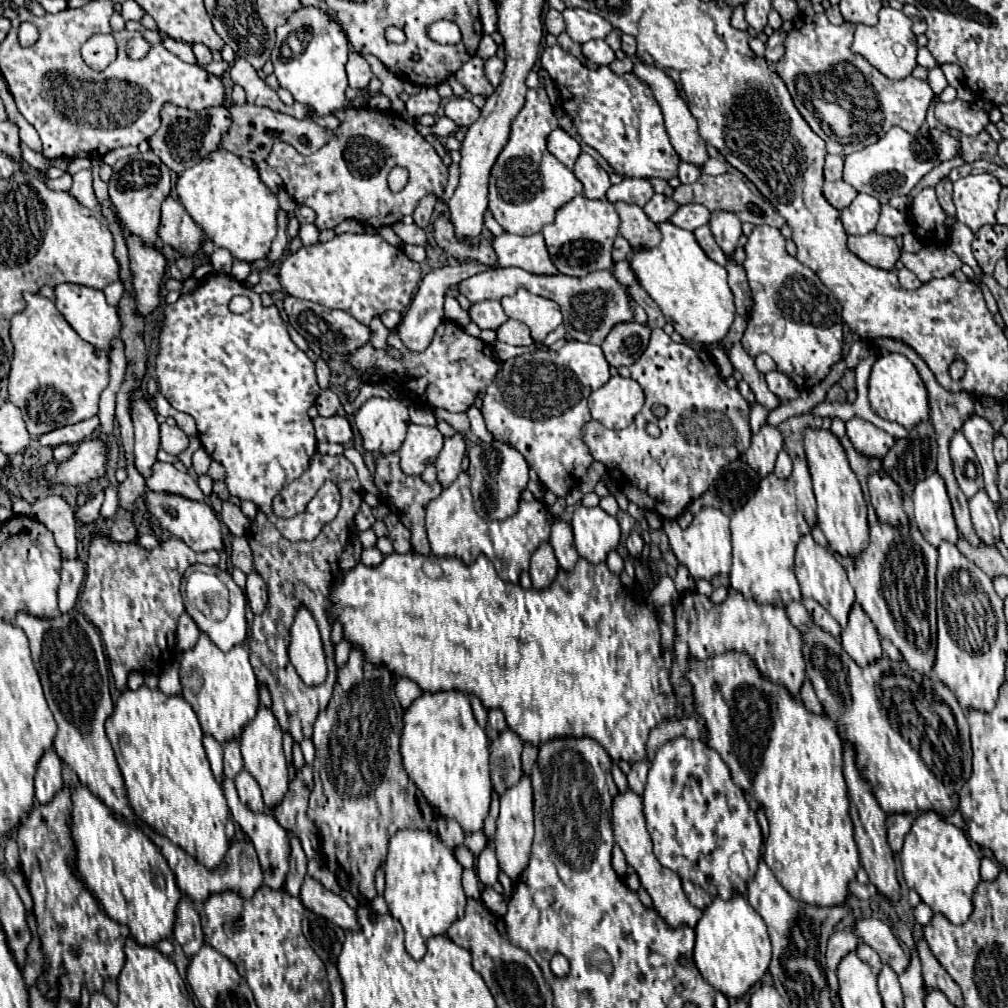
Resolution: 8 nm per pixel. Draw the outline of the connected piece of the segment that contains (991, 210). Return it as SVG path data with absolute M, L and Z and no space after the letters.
M990 173L958 179L954 183L954 205L958 221L968 225L972 231L978 231L988 223L994 225L1000 189L1000 181Z

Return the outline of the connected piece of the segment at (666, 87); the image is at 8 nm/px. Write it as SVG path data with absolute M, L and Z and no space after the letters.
M636 63L634 69L632 69L632 73L634 73L636 77L640 77L644 83L648 83L650 89L654 91L654 97L656 97L656 101L660 103L662 113L664 113L664 121L666 121L666 129L668 129L668 135L670 135L670 143L672 143L674 151L678 153L680 161L692 163L692 165L696 165L696 167L704 167L704 163L708 161L706 143L704 143L704 139L702 139L700 133L698 133L698 123L696 123L696 119L692 117L692 113L688 111L688 105L686 105L684 99L678 95L678 89L676 89L674 81L672 81L668 75L660 73L658 67L652 67L652 65L646 65L646 63Z

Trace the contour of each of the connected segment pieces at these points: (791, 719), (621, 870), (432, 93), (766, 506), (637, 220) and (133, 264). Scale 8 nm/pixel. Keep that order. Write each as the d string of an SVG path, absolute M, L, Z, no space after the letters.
M728 651L706 661L688 661L688 681L694 685L698 713L706 721L708 747L718 751L730 767L732 781L748 791L764 809L770 833L764 843L764 861L778 883L798 901L816 907L842 905L848 897L848 883L860 869L854 825L850 819L848 787L842 775L842 741L836 725L826 715L812 715L788 695L788 691L764 679L746 653Z
M618 845L614 847L614 853L612 853L612 865L614 865L614 871L616 871L618 875L624 875L624 873L626 873L628 863L626 863L624 853L622 853L622 849L620 849Z
M422 87L418 95L412 95L406 101L406 111L410 117L422 117L426 113L436 115L438 107L440 107L440 95L436 87Z
M772 473L760 481L758 493L738 509L730 519L734 563L730 569L730 585L744 597L752 597L758 603L786 605L790 601L802 601L800 585L794 575L794 551L804 533L810 527L798 511L794 481L774 477Z
M616 203L616 211L620 215L620 235L630 243L632 249L638 249L638 245L658 245L662 239L660 229L646 217L642 207Z
M124 231L124 241L128 245L128 265L132 271L132 287L136 313L140 317L148 317L160 305L160 285L166 271L166 257L150 245L142 245L138 237L130 237Z

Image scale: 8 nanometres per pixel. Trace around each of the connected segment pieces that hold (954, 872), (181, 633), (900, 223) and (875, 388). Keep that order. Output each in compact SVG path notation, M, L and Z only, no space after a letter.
M934 811L920 813L904 839L900 861L906 885L914 889L920 899L932 907L932 911L940 911L956 925L970 917L972 893L980 883L980 857L970 847L970 841L962 829L938 817Z
M182 613L180 615L180 621L178 621L178 631L176 631L176 639L178 639L178 649L180 651L186 651L186 649L192 649L194 647L194 641L198 641L198 627L196 623L192 621L192 617L188 613Z
M882 205L882 213L880 213L880 221L878 221L876 231L880 235L900 237L900 235L906 235L908 231L912 231L912 227L910 227L904 213L900 213L898 209L894 209L890 205Z
M886 353L874 361L868 381L868 399L874 413L878 413L882 419L900 423L906 429L912 429L916 423L930 419L926 387L916 367L900 353Z

